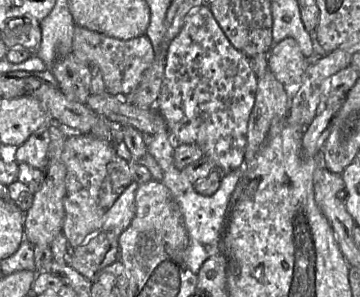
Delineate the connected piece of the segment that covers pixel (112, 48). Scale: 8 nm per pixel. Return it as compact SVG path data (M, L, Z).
M78 25L74 29L72 54L90 66L96 65L98 67L102 74L106 91L113 96L125 96L132 92L155 58L154 49L146 35L122 40Z

